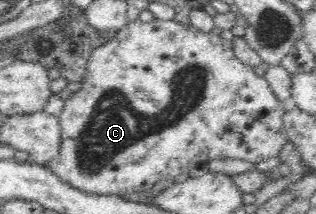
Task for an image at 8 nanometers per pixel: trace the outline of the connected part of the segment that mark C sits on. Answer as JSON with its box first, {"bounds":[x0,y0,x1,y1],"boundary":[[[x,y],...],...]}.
{"bounds":[46,18,287,196],"boundary":[[[155,18],[152,22],[142,22],[139,19],[136,22],[128,22],[125,27],[116,32],[116,36],[110,42],[97,46],[93,50],[93,54],[87,62],[87,74],[81,80],[81,84],[82,87],[73,93],[69,100],[65,101],[59,116],[61,150],[59,150],[57,158],[53,158],[46,168],[57,174],[61,181],[86,193],[125,196],[125,194],[134,192],[145,192],[161,180],[174,180],[181,174],[189,173],[191,167],[207,164],[210,160],[232,158],[233,160],[246,160],[257,165],[267,158],[277,156],[279,150],[283,150],[283,146],[287,142],[286,128],[284,127],[286,111],[265,76],[257,75],[250,66],[237,58],[231,41],[212,33],[203,33],[191,25],[177,23],[174,20],[159,21]]]}

